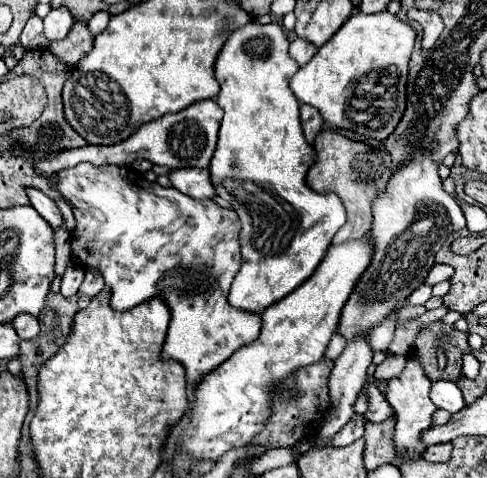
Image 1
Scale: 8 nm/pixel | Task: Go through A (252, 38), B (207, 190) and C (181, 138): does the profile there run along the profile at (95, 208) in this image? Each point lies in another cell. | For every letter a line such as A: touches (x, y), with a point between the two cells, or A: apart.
A: touches (239, 269)
B: touches (189, 195)
C: touches (94, 165)

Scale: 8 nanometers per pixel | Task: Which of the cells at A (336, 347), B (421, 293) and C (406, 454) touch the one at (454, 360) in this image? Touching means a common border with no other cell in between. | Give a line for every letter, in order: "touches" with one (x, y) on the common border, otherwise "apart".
A: apart
B: apart
C: touches (421, 366)

